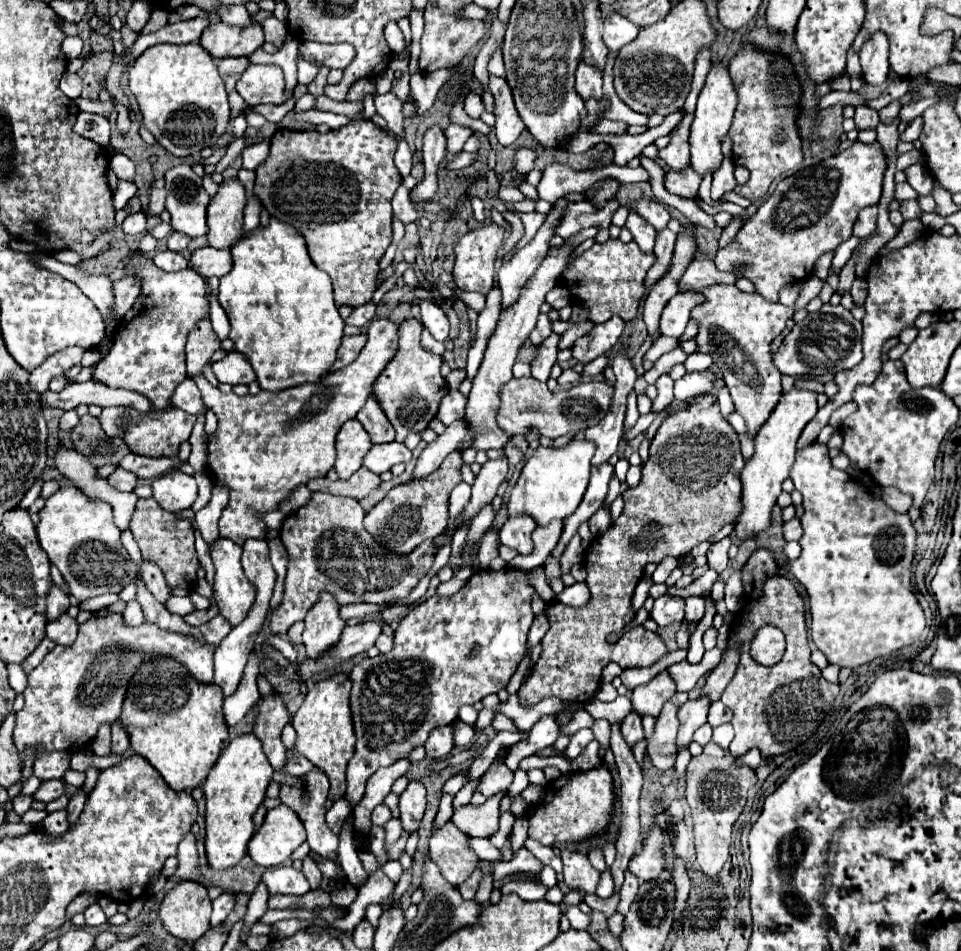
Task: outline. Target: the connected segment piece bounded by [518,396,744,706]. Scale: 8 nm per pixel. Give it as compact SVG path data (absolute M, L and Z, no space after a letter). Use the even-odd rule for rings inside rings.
M704 396L696 404L686 410L676 412L674 416L666 418L652 444L650 444L650 458L642 468L642 480L636 488L630 488L622 494L624 510L620 518L602 534L592 540L588 550L584 552L584 568L586 568L586 584L590 588L590 602L584 608L572 608L562 602L552 602L546 608L546 616L550 628L542 638L542 654L532 668L530 676L524 680L522 688L518 690L518 700L522 706L536 706L544 698L556 696L562 702L582 702L594 698L600 672L608 662L618 662L622 668L634 666L652 666L662 656L666 656L668 648L664 640L656 632L648 632L642 624L632 626L628 632L624 628L634 622L634 608L632 608L632 594L642 578L644 566L650 562L660 562L666 556L680 558L688 554L694 546L708 540L716 532L722 530L724 524L736 520L736 512L740 512L740 468L744 466L744 458L740 454L740 444L734 428L722 418L716 396ZM614 632L622 632L618 642L608 642L608 636Z

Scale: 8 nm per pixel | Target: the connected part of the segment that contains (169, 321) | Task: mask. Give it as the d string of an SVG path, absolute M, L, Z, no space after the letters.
M140 250L128 252L124 258L124 276L136 276L140 282L140 296L136 298L134 306L124 314L124 320L120 324L120 330L114 334L114 342L110 352L96 364L94 378L108 384L110 388L124 388L138 392L148 398L154 410L166 410L172 406L172 394L176 386L186 378L186 340L188 334L196 328L196 324L210 316L210 304L206 296L206 282L200 274L186 268L180 272L164 272L160 270L150 256L146 256Z

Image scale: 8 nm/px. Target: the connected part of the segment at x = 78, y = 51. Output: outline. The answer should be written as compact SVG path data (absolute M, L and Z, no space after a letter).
M66 36L62 40L62 52L68 60L80 58L82 56L82 40L78 36Z

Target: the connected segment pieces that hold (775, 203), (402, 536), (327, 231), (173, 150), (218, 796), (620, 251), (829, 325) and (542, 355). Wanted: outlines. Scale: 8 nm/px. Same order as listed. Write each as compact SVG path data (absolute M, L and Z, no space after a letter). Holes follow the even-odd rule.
M854 142L844 152L832 158L826 158L816 166L802 168L796 174L780 180L772 196L764 204L760 204L754 216L750 216L744 222L736 238L726 248L716 252L716 258L714 258L716 268L722 272L732 272L736 276L748 278L764 300L778 302L778 292L786 284L808 278L814 270L814 262L824 252L836 250L838 244L842 244L852 236L852 224L856 222L856 216L862 208L878 204L882 194L884 170L886 170L886 158L882 154L882 148L876 142L870 146L862 142Z
M452 452L444 458L438 470L434 470L430 476L420 480L410 480L406 484L394 486L364 518L364 528L378 540L386 550L396 554L410 554L418 544L422 544L428 538L436 538L446 530L448 524L448 496L456 484L462 482L460 476L462 458L460 452ZM394 520L410 520L412 528L402 528L402 524L396 524Z
M358 120L326 134L280 128L270 140L268 158L256 168L254 194L266 210L282 222L302 232L312 262L328 272L334 286L336 306L362 306L370 302L376 290L380 258L392 242L392 206L390 200L400 186L400 172L394 164L396 142L372 120Z
M158 44L148 48L130 66L130 92L134 92L138 100L144 126L152 132L156 142L174 156L198 156L202 148L214 146L220 134L226 132L230 106L224 82L214 58L200 44Z
M252 732L236 736L222 750L222 756L202 784L206 796L206 854L212 868L224 870L236 866L246 854L246 846L254 834L252 816L266 798L272 774L274 768L262 750L262 742Z
M608 240L604 244L594 244L592 248L588 248L586 252L582 252L582 256L578 256L572 266L566 270L564 274L564 284L568 286L570 294L580 300L584 306L588 306L590 310L590 320L594 324L600 324L600 322L606 322L610 320L614 314L622 316L622 320L632 320L636 316L636 310L638 310L638 302L644 298L644 276L648 272L648 268L652 266L652 254L644 256L644 252L640 252L640 248L634 244L634 242L620 242L620 240Z
M826 304L820 312L808 314L796 324L784 338L782 346L774 356L774 364L782 374L832 374L846 368L854 368L862 360L862 322L852 316L844 306Z
M552 334L550 338L546 338L536 354L536 360L532 362L532 378L546 382L550 378L550 370L556 362L556 354L558 354L558 342L560 342L560 334Z

